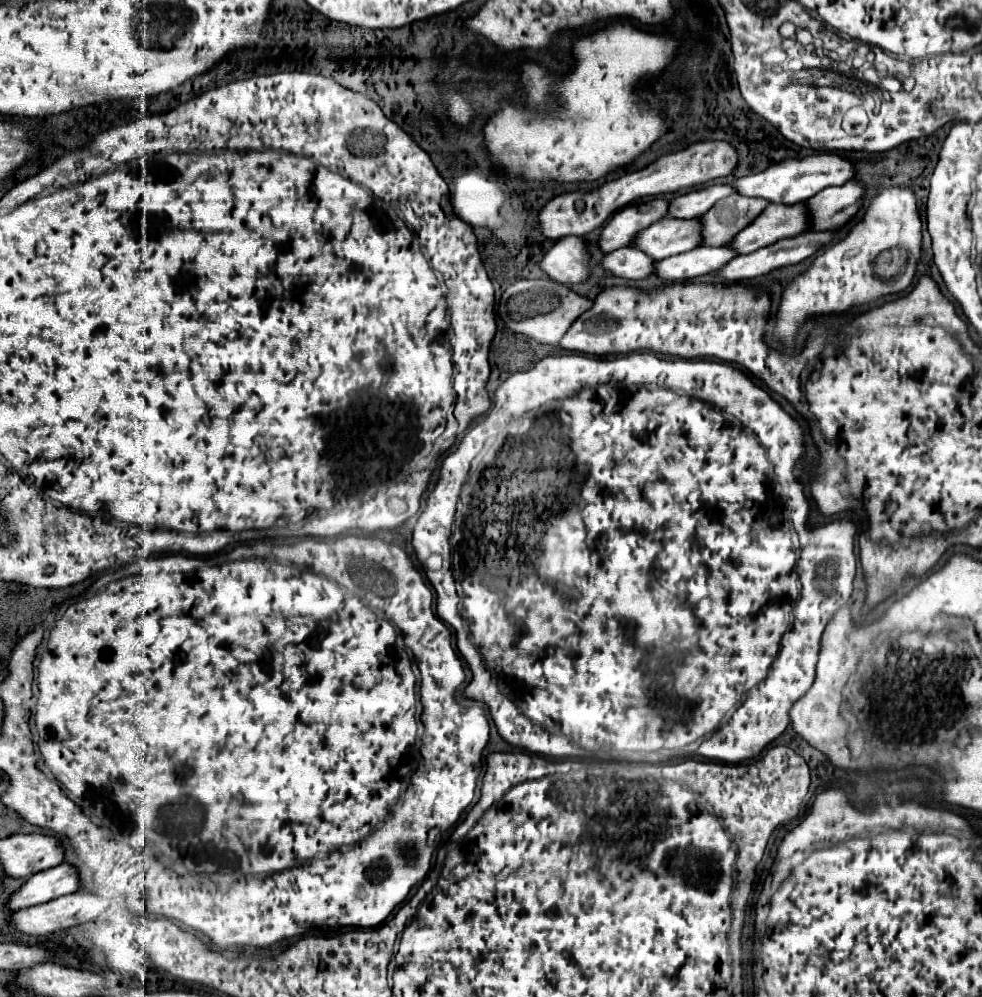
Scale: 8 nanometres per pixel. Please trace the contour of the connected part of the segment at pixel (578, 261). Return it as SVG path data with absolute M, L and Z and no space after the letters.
M579 236L557 240L541 258L539 268L559 284L579 284L587 280L587 250Z

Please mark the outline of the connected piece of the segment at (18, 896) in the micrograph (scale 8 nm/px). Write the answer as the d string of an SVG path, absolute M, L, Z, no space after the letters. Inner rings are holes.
M59 864L55 868L41 870L27 878L15 894L9 896L5 908L9 912L17 912L35 904L49 902L53 898L59 898L63 894L71 894L79 888L77 870L69 864Z

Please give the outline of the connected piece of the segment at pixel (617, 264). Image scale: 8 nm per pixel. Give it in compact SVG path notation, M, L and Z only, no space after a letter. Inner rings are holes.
M631 246L605 254L599 264L607 274L627 280L643 280L651 276L651 266L653 266L651 258L647 258L639 250L633 250Z

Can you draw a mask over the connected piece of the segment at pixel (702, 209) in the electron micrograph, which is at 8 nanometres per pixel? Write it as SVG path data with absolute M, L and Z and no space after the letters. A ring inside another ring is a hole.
M713 184L707 188L699 188L699 190L691 190L687 194L675 196L669 200L669 208L667 214L673 218L681 218L681 220L691 220L695 216L705 214L717 200L733 194L735 190L731 190L727 184Z

